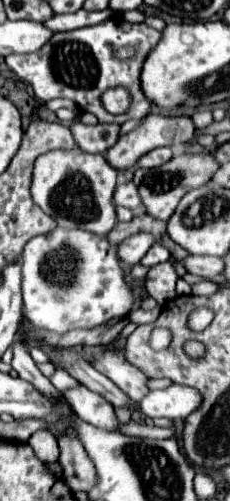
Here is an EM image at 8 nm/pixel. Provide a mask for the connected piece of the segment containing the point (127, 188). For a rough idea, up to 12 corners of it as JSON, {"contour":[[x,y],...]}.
{"contour":[[132,181],[116,185],[114,205],[136,209],[142,205]]}

